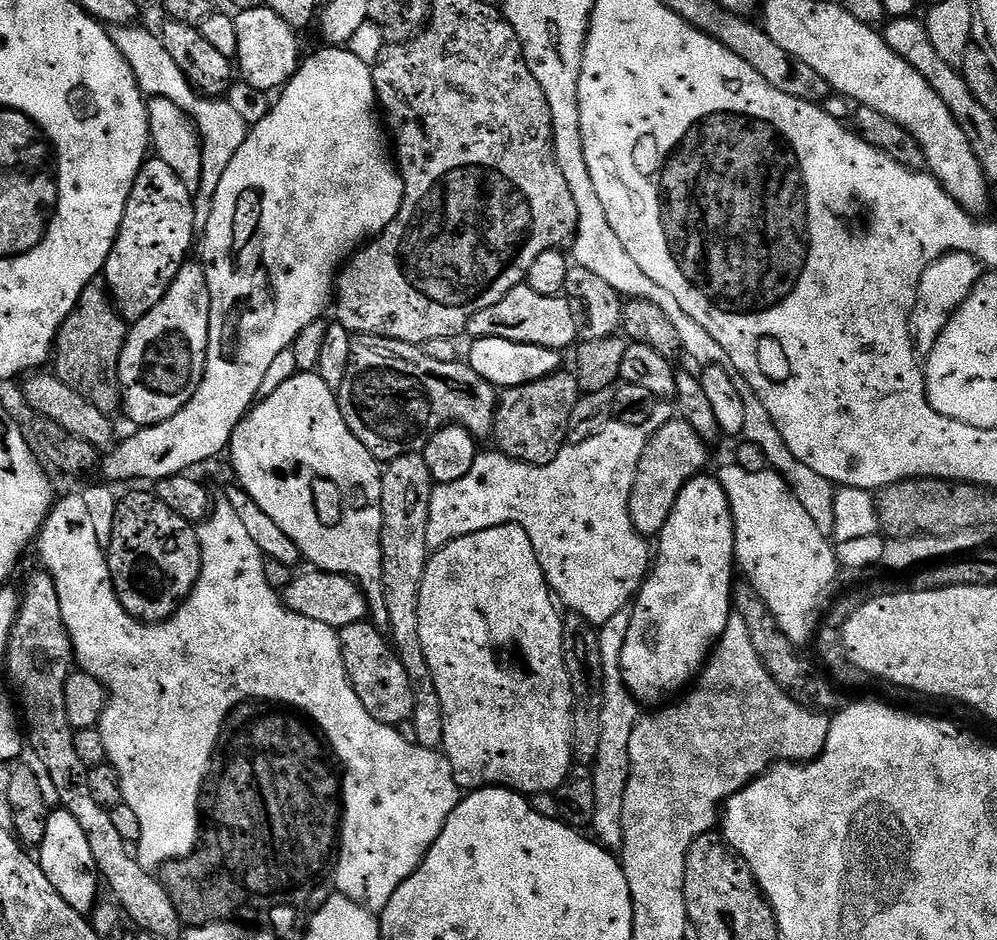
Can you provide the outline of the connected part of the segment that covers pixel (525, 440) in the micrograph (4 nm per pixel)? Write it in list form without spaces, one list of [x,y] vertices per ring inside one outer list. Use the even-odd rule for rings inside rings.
[[[561,370],[522,386],[503,389],[496,401],[495,447],[523,464],[554,462],[568,440],[570,414],[574,414],[574,406],[578,406],[581,395],[572,370]]]

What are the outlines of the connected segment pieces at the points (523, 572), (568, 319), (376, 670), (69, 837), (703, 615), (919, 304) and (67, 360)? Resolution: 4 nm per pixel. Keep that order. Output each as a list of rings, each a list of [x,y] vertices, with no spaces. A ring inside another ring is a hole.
[[[503,524],[494,526],[490,530],[482,530],[478,534],[466,534],[466,538],[458,538],[444,548],[435,549],[429,555],[426,574],[422,574],[422,590],[418,598],[418,638],[422,638],[422,650],[426,654],[426,662],[430,662],[430,670],[434,674],[434,686],[438,686],[438,698],[442,698],[442,714],[444,715],[442,751],[448,757],[452,767],[454,782],[462,790],[495,786],[511,788],[513,792],[521,794],[555,793],[573,771],[572,683],[570,674],[566,670],[564,651],[562,650],[563,629],[564,621],[561,609],[542,574],[538,554],[534,554],[534,545],[530,543],[530,534],[526,534],[526,530],[522,526]],[[504,644],[508,644],[508,648],[520,648],[520,652],[524,652],[524,656],[528,656],[528,668],[532,668],[532,672],[504,672],[504,668],[496,668],[496,664],[492,664],[492,652],[496,652],[496,648],[504,648]]]
[[[526,282],[514,286],[502,302],[494,302],[494,306],[486,306],[486,310],[478,310],[474,318],[470,318],[467,335],[481,340],[482,338],[506,338],[510,342],[533,344],[543,348],[557,350],[571,349],[578,340],[576,313],[563,295],[547,296],[538,294]]]
[[[372,622],[351,624],[339,629],[338,635],[346,674],[358,694],[358,699],[362,701],[362,706],[370,710],[370,718],[393,726],[412,718],[414,694],[410,690],[410,678],[389,637]]]
[[[63,810],[49,811],[42,851],[43,863],[52,864],[50,875],[54,890],[58,890],[58,894],[62,894],[62,898],[74,910],[91,913],[98,903],[96,891],[102,888],[102,881],[96,871],[94,854],[90,854],[90,842],[86,842],[86,833],[83,832],[82,826],[78,826],[78,818],[74,818],[74,814]]]
[[[701,474],[694,477],[686,486],[682,486],[682,494],[678,494],[678,502],[674,502],[674,510],[670,510],[670,518],[666,518],[666,526],[661,530],[658,543],[660,549],[655,549],[654,563],[650,571],[644,577],[640,591],[636,593],[636,599],[631,605],[632,617],[630,618],[630,630],[627,631],[625,646],[621,652],[621,672],[626,686],[632,692],[635,700],[641,705],[660,706],[669,699],[671,692],[676,692],[679,688],[687,689],[699,677],[711,651],[716,647],[716,641],[726,630],[726,622],[734,614],[734,579],[732,580],[732,568],[737,567],[736,562],[736,531],[734,530],[734,518],[730,510],[730,502],[726,496],[726,490],[720,485],[719,479],[715,475]]]
[[[952,252],[948,256],[943,256],[928,267],[926,274],[922,274],[916,305],[910,317],[912,342],[916,346],[917,353],[927,354],[930,350],[934,350],[934,342],[938,342],[942,330],[946,330],[950,318],[960,309],[962,302],[966,302],[966,298],[980,281],[981,275],[980,261],[975,260],[968,252]]]
[[[103,274],[93,278],[82,290],[76,309],[68,315],[66,322],[56,335],[54,345],[54,375],[70,390],[78,390],[86,402],[98,406],[98,410],[109,414],[119,413],[122,408],[120,391],[120,359],[128,337],[129,325],[116,311],[112,294]]]

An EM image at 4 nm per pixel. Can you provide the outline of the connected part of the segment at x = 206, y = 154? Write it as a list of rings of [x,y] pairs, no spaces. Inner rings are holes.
[[[116,26],[111,29],[112,40],[118,46],[122,58],[130,62],[140,84],[140,91],[145,97],[168,98],[174,105],[180,106],[186,115],[192,117],[203,144],[202,174],[199,192],[195,193],[196,231],[202,234],[206,230],[206,222],[210,222],[210,210],[214,210],[214,194],[218,194],[218,186],[222,183],[222,174],[226,174],[226,166],[230,166],[234,154],[238,154],[238,146],[246,142],[248,129],[257,124],[269,112],[272,100],[267,93],[254,90],[243,80],[233,83],[224,98],[209,98],[200,95],[191,82],[178,70],[174,58],[162,46],[159,35],[155,31],[147,32],[141,26]]]

